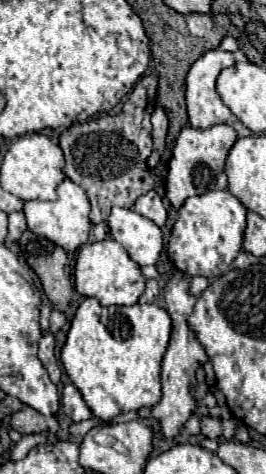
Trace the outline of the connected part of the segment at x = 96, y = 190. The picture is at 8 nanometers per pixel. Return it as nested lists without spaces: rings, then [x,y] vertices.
[[[144,75],[143,82],[145,87],[142,87],[142,83],[136,83],[132,93],[128,95],[128,99],[124,101],[122,105],[122,113],[114,115],[114,117],[108,117],[108,115],[100,115],[96,119],[90,119],[90,121],[84,121],[84,123],[74,123],[72,127],[64,129],[62,135],[60,135],[60,147],[64,151],[64,157],[66,157],[66,165],[64,165],[64,173],[68,179],[72,179],[74,183],[78,183],[80,187],[84,187],[88,199],[90,199],[90,221],[92,223],[100,223],[100,221],[106,221],[108,215],[110,215],[110,209],[114,205],[118,207],[132,207],[134,201],[148,193],[152,189],[152,175],[146,167],[146,159],[150,157],[152,153],[152,125],[150,125],[150,115],[156,107],[156,88],[157,80],[152,76]]]

